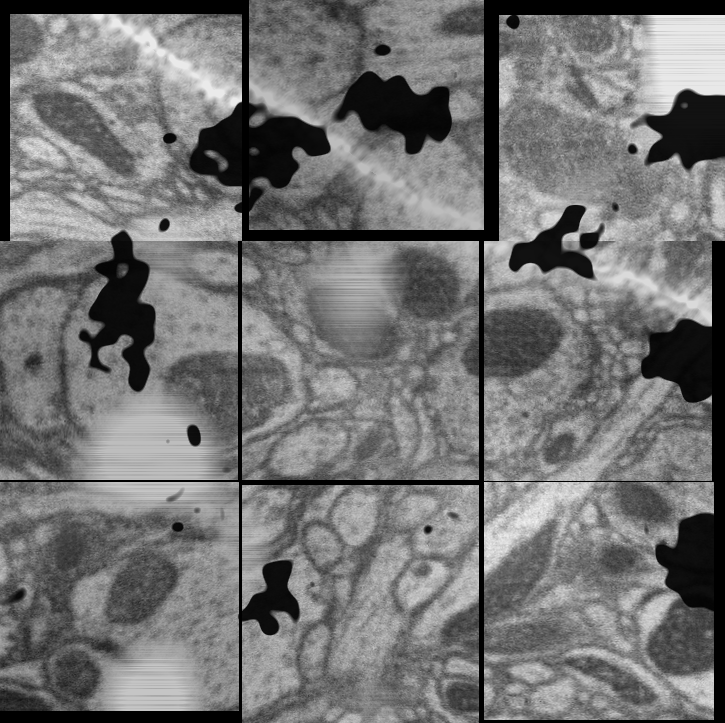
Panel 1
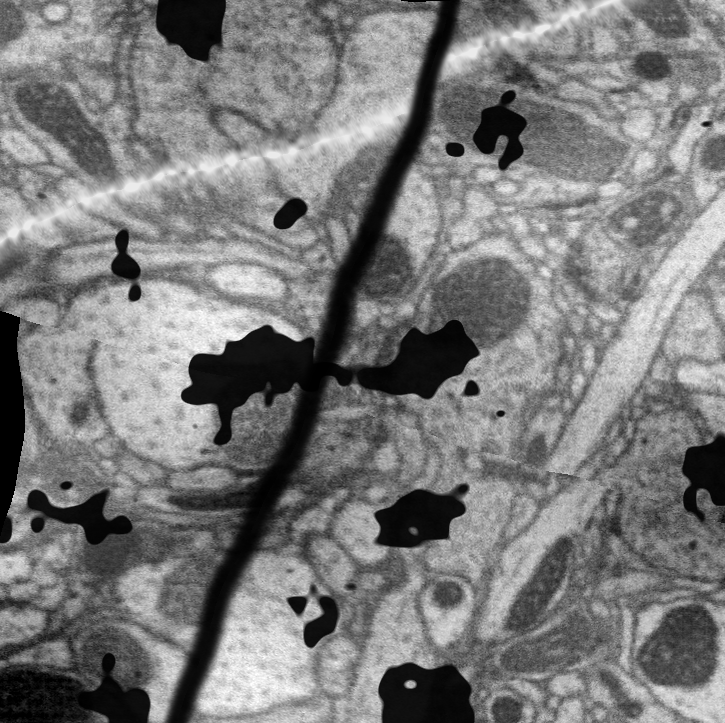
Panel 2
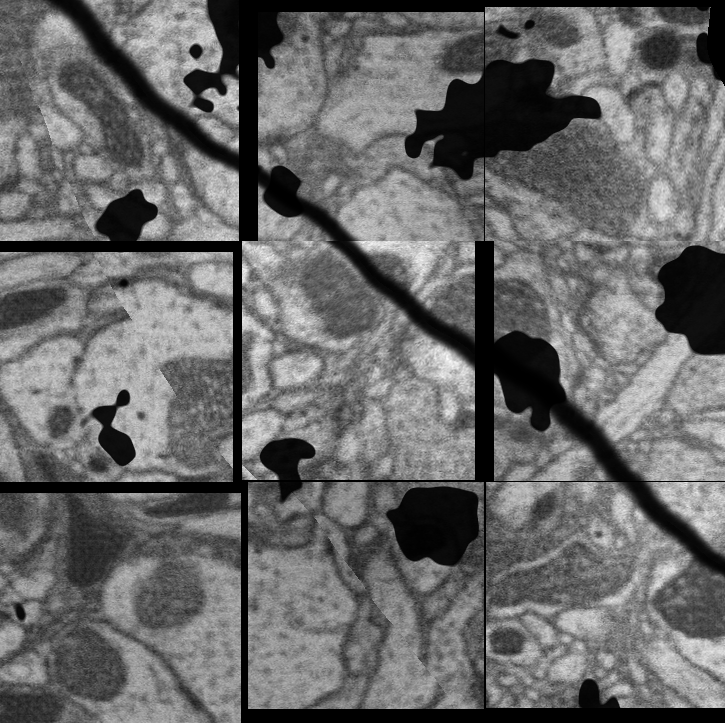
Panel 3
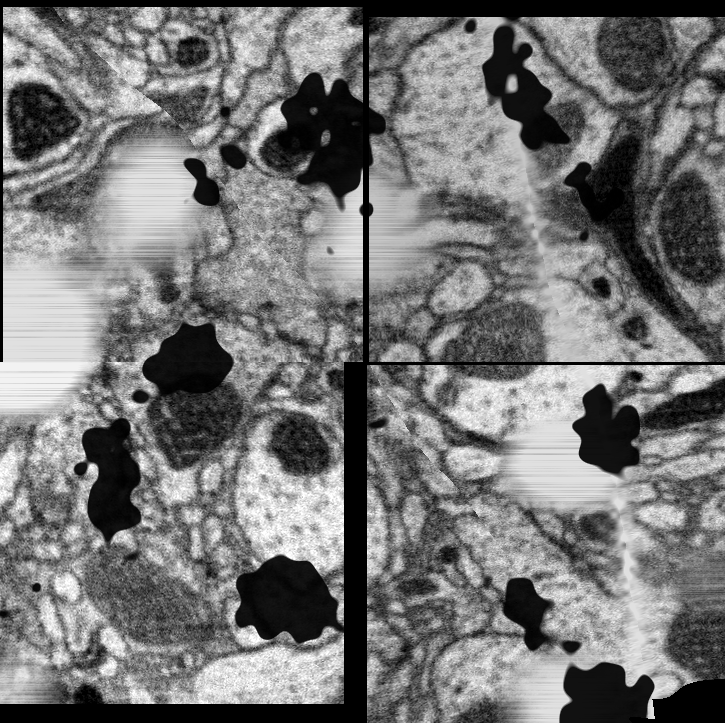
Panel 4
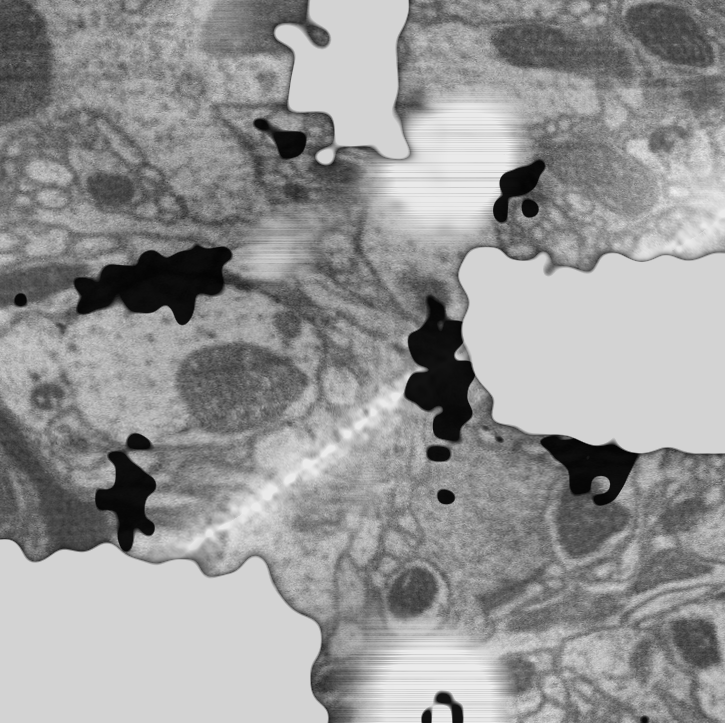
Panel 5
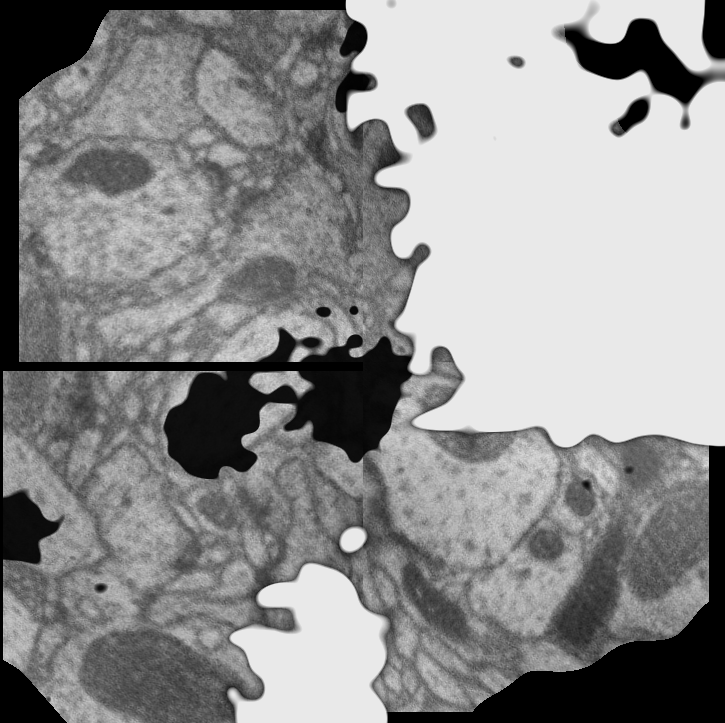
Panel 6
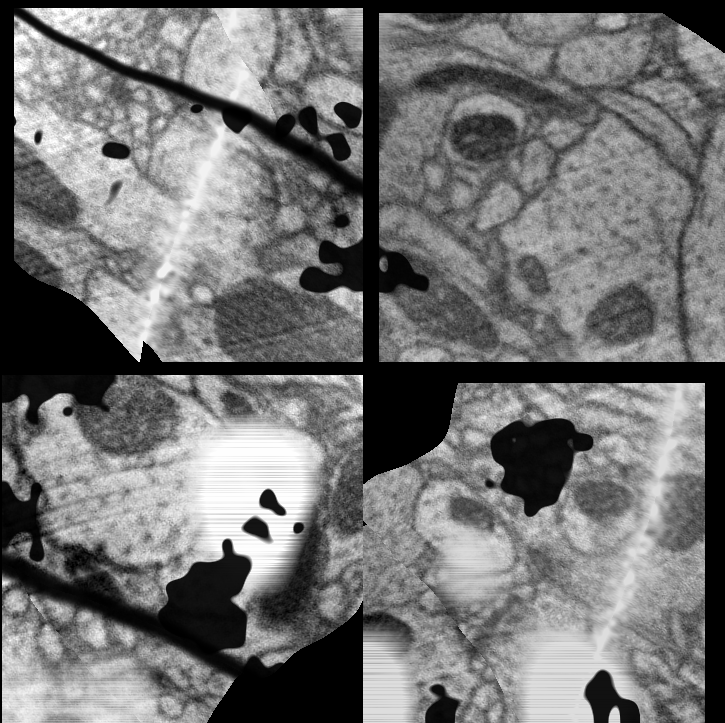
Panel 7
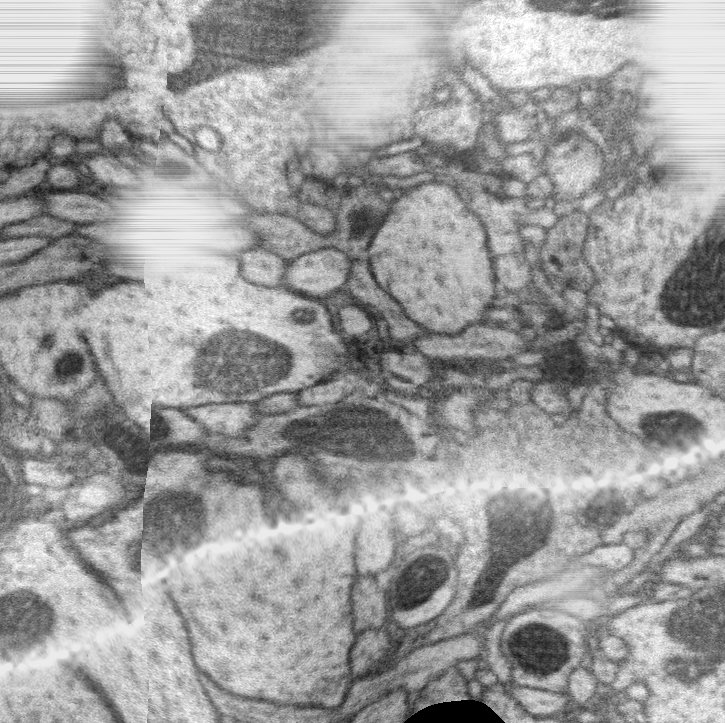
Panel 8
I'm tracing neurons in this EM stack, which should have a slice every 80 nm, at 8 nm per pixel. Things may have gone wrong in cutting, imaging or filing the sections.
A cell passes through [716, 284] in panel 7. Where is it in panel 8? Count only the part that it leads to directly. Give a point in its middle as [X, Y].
[48, 610]

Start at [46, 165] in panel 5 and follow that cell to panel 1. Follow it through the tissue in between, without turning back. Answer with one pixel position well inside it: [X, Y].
[34, 147]

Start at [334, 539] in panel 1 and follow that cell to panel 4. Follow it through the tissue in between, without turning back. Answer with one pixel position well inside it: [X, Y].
[381, 155]

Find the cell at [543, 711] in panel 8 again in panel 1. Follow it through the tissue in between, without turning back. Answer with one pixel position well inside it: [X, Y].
[549, 700]

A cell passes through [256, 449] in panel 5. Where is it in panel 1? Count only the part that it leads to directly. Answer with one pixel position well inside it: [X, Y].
[309, 449]

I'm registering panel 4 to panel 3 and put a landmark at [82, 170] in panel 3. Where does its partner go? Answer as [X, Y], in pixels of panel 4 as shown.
[642, 488]

